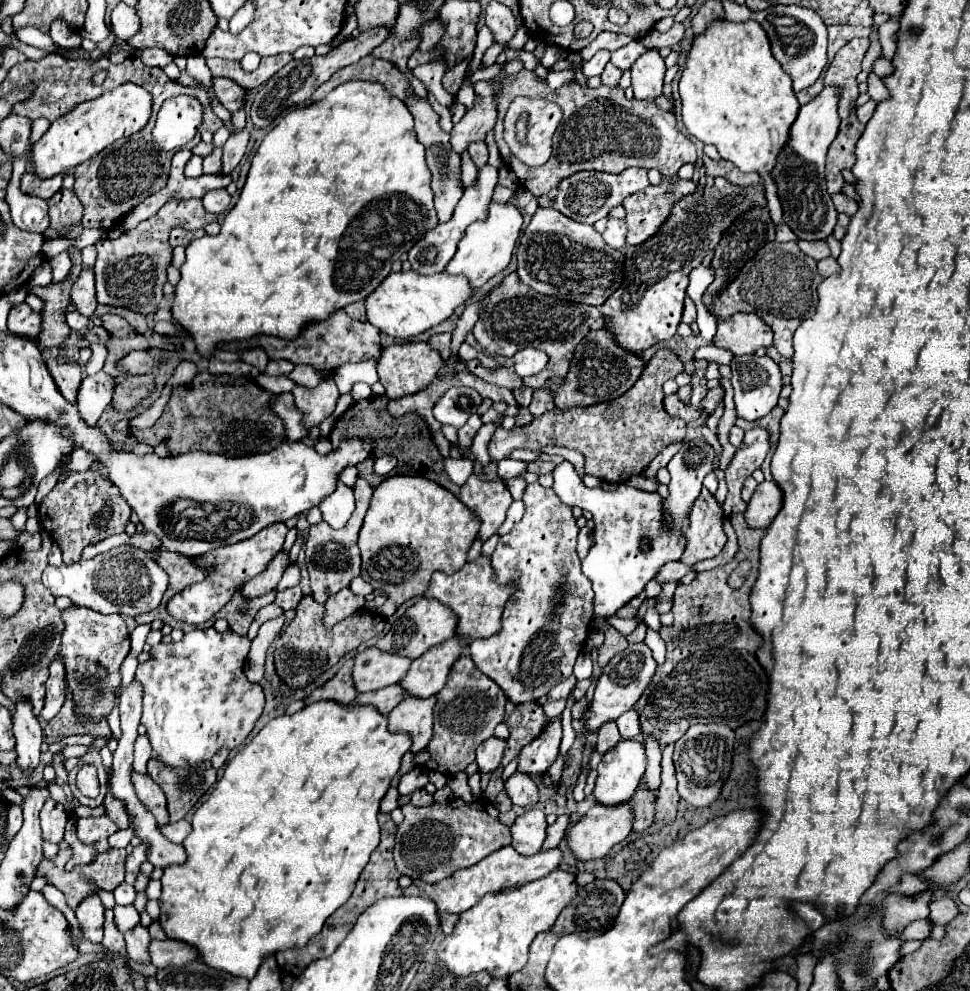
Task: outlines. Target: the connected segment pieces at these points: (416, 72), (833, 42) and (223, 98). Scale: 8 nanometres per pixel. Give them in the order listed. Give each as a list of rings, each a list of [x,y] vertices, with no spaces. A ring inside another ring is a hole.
[[[434,61],[432,63],[424,63],[424,65],[418,65],[418,67],[410,69],[410,71],[412,71],[412,75],[416,79],[420,79],[426,85],[426,89],[438,99],[440,105],[444,105],[444,107],[452,105],[454,97],[448,91],[444,91],[444,87],[440,83],[440,79],[442,79],[442,75],[446,71],[446,63],[444,61],[440,61],[440,63],[438,61],[436,63]]]
[[[832,25],[828,27],[828,63],[834,59],[836,51],[854,37],[868,37],[872,27],[852,27],[852,25]]]
[[[218,77],[212,79],[212,87],[214,87],[214,95],[218,99],[218,103],[222,107],[226,107],[230,113],[234,113],[236,109],[242,107],[242,97],[244,97],[244,87],[240,87],[238,83]]]

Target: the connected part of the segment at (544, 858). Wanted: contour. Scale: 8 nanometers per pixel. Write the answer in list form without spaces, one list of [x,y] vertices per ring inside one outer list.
[[[510,845],[508,847],[502,847],[498,849],[498,853],[492,853],[488,855],[486,859],[482,859],[480,863],[468,867],[468,869],[460,869],[456,871],[452,877],[440,881],[440,883],[434,883],[434,885],[428,885],[428,883],[422,883],[422,881],[414,881],[428,897],[434,899],[434,903],[438,905],[440,911],[446,911],[446,913],[454,913],[454,915],[460,915],[464,911],[468,911],[470,907],[474,907],[486,893],[500,893],[504,889],[510,889],[510,887],[520,887],[528,881],[534,881],[538,877],[544,877],[548,875],[550,871],[558,869],[558,863],[562,861],[562,853],[560,849],[550,849],[546,853],[536,853],[532,857],[522,857],[518,855]]]

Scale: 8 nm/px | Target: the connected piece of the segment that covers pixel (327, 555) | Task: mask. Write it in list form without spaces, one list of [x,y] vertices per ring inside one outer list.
[[[360,477],[356,483],[356,509],[350,521],[346,523],[346,527],[336,531],[336,529],[330,529],[330,525],[326,525],[324,521],[310,527],[304,547],[306,547],[306,569],[310,573],[310,589],[312,589],[314,601],[326,603],[330,595],[348,587],[350,581],[360,575],[360,549],[356,541],[358,541],[358,531],[362,527],[362,519],[366,515],[370,497],[372,497],[372,487],[368,485],[366,479]]]

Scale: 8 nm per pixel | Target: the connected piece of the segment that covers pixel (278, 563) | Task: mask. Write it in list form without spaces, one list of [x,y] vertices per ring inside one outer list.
[[[280,551],[274,557],[274,561],[270,561],[270,565],[260,575],[256,575],[252,581],[248,581],[242,587],[244,599],[254,599],[254,597],[260,597],[260,595],[272,591],[276,587],[276,583],[280,581],[286,567],[288,567],[288,555],[284,551]]]

